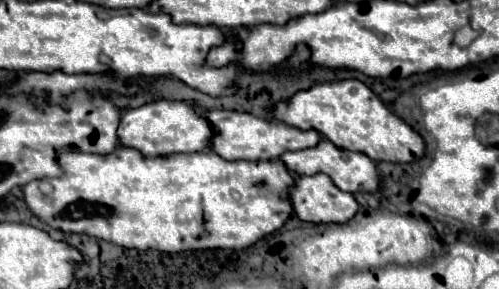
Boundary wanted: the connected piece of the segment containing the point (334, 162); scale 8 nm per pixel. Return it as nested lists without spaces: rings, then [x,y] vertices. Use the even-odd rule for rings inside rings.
[[[323,139],[317,147],[311,147],[311,149],[283,153],[279,159],[289,167],[291,173],[297,173],[297,175],[317,175],[317,173],[329,175],[341,191],[373,193],[381,187],[381,175],[377,171],[377,163],[373,159],[369,159],[365,153],[353,153],[353,151],[339,149],[329,139]]]

